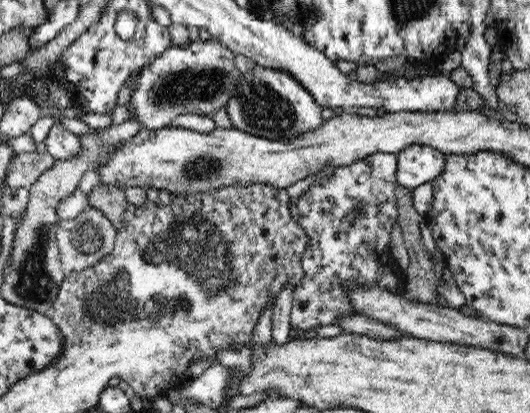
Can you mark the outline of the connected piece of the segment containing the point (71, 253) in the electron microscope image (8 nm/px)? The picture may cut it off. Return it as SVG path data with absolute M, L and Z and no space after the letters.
M88 207L81 215L70 220L61 220L56 231L61 265L65 272L82 271L100 262L114 249L117 231L102 211Z

